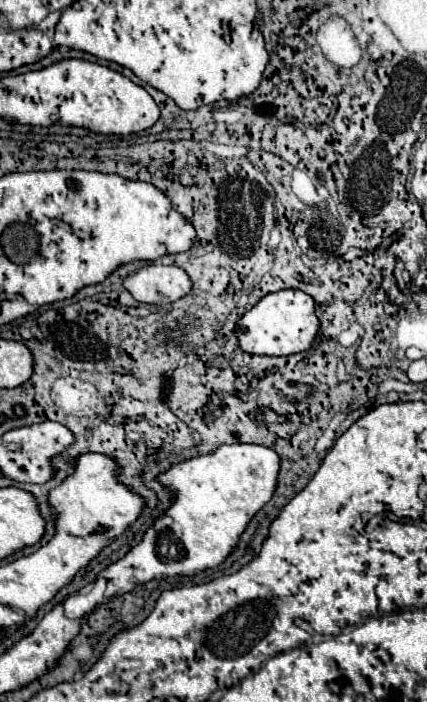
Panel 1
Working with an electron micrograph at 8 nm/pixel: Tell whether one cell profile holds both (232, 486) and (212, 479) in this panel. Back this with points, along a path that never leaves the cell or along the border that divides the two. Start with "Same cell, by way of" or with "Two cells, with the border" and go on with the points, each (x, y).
Same cell, by way of (222, 484)

